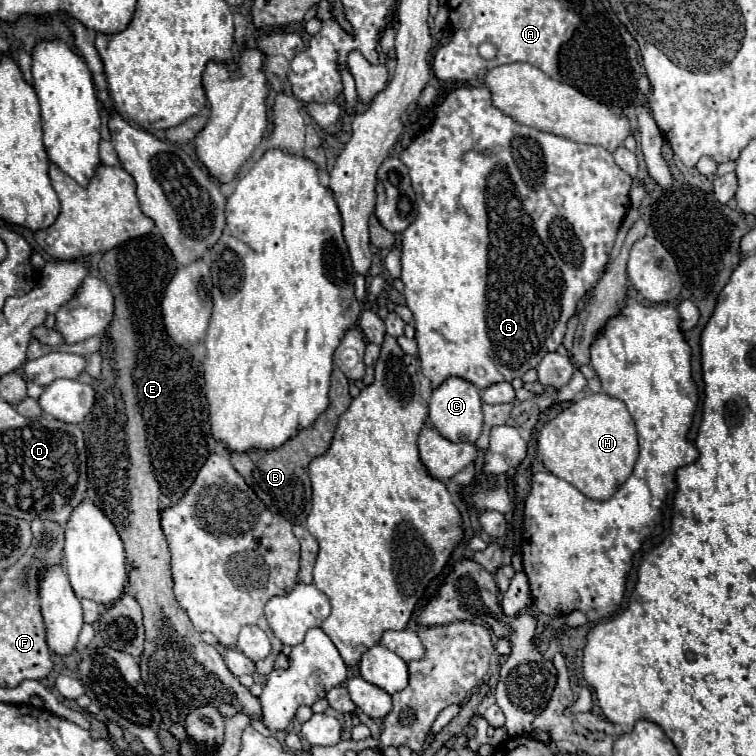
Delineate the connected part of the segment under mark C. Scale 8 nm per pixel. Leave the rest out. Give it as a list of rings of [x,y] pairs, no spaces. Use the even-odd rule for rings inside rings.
[[[447,378],[437,390],[433,390],[429,400],[429,420],[431,426],[449,442],[475,442],[483,426],[481,396],[477,386],[461,378]]]

